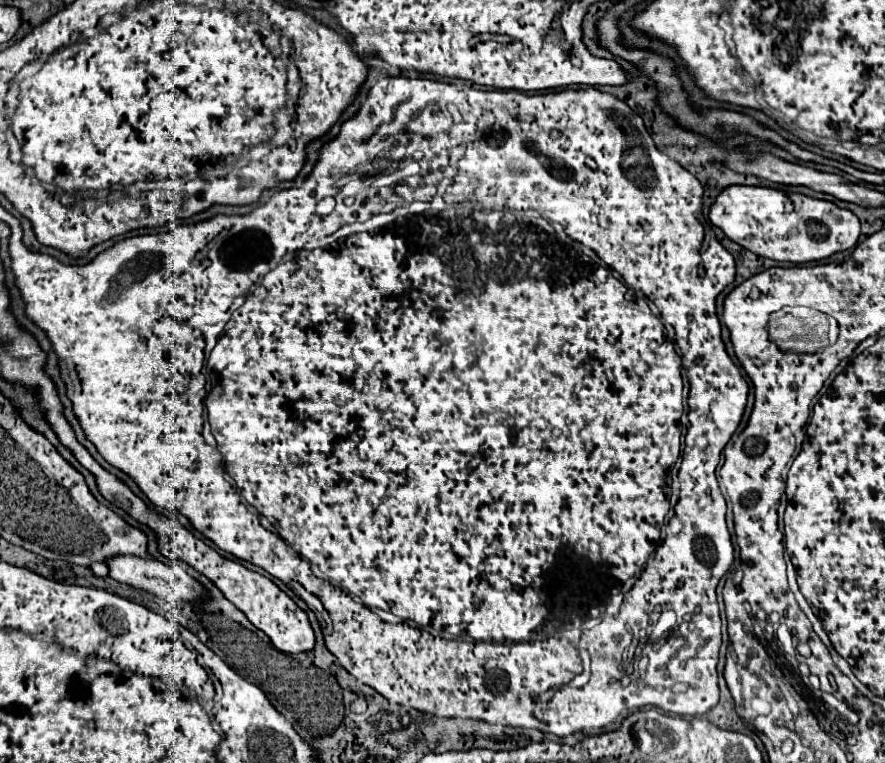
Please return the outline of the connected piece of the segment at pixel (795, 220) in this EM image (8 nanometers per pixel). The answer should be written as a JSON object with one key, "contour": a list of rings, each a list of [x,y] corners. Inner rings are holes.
{"contour":[[[724,187],[710,205],[710,221],[744,249],[766,259],[790,263],[826,259],[854,247],[860,237],[860,221],[850,209],[838,207],[832,201],[814,199],[804,193],[786,193],[774,187]]]}

